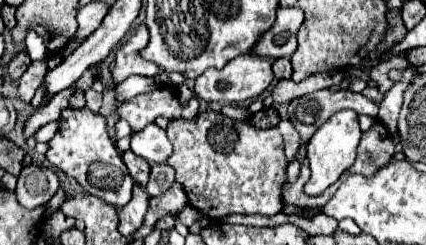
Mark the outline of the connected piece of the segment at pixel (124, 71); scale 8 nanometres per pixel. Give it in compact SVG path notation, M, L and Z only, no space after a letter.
M142 23L136 27L134 35L128 37L128 41L116 49L116 67L112 71L114 83L122 83L130 75L142 75L142 77L156 77L160 75L160 67L156 63L144 61L140 57L140 51L148 45L148 27Z

